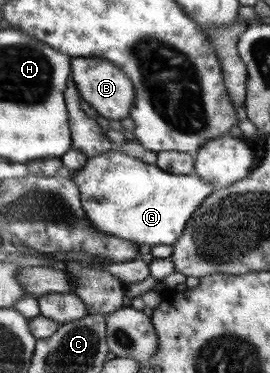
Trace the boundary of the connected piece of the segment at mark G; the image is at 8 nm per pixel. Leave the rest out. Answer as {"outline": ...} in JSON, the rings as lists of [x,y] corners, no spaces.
{"outline":[[[113,148],[88,157],[82,170],[68,175],[79,185],[83,211],[99,232],[127,240],[136,246],[173,245],[187,228],[191,216],[204,199],[214,191],[198,174],[168,173],[159,165],[151,165]]]}

